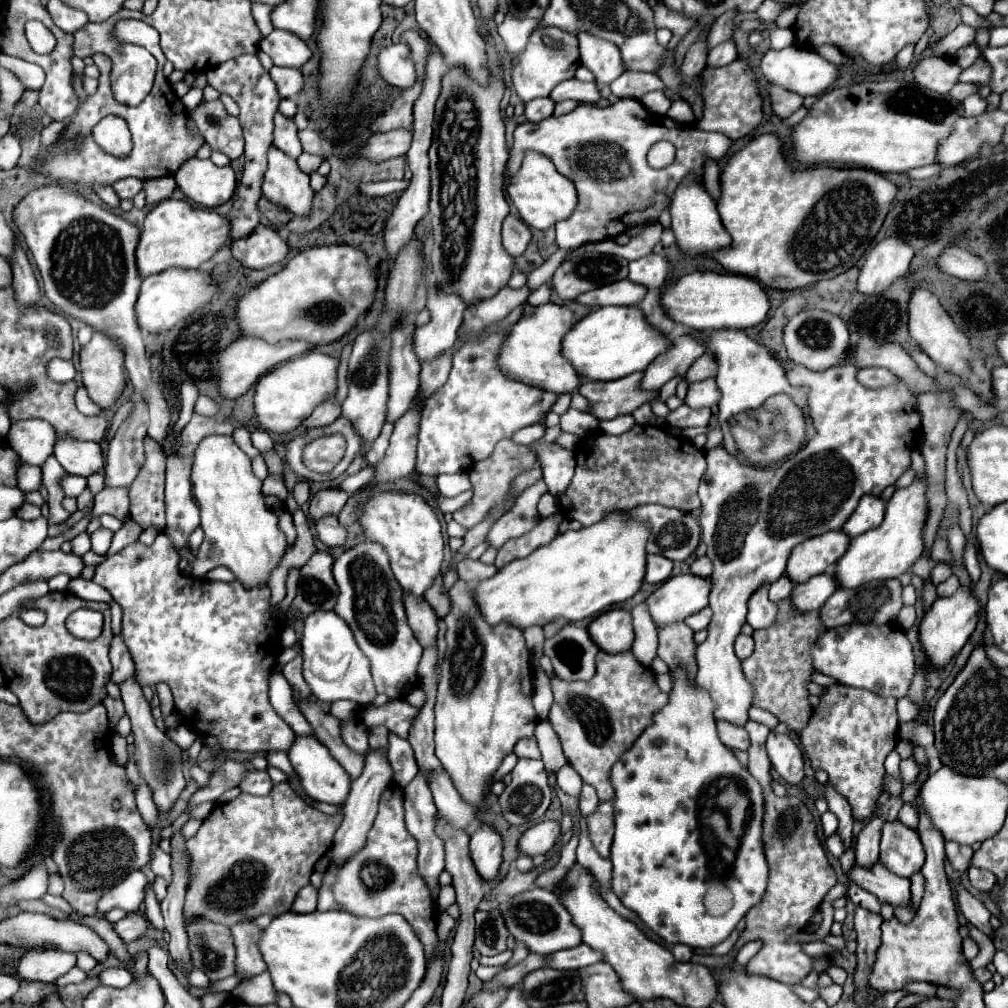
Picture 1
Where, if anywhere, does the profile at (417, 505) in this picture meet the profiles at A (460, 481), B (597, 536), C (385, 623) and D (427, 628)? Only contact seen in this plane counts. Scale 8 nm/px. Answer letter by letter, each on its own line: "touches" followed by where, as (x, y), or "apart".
A: apart
B: apart
C: touches (389, 561)
D: touches (412, 596)

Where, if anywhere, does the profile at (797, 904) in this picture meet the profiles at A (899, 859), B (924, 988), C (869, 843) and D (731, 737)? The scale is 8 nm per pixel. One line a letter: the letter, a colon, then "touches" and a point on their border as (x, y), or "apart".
A: apart
B: apart
C: apart
D: touches (748, 737)

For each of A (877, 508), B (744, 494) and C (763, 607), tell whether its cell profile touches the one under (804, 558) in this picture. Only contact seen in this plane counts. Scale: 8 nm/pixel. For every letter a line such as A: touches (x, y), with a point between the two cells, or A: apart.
A: touches (845, 533)
B: touches (803, 541)
C: apart

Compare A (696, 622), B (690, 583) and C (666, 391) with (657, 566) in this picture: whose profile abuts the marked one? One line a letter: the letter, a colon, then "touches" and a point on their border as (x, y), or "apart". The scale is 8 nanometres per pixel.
A: apart
B: touches (666, 580)
C: apart

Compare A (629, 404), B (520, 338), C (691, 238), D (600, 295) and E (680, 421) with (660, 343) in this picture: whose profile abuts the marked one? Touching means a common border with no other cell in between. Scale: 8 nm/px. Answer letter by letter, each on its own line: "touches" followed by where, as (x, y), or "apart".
A: touches (613, 379)
B: touches (568, 358)
C: apart
D: touches (617, 305)
E: apart

